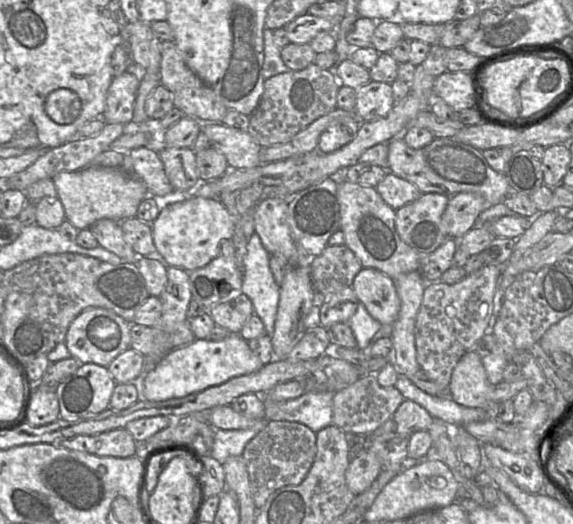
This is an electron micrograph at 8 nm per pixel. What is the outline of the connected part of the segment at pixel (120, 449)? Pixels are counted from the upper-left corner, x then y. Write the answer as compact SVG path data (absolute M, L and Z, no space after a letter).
M117 428L96 435L57 438L51 444L58 448L65 447L96 456L127 458L136 455L136 441L126 428Z

